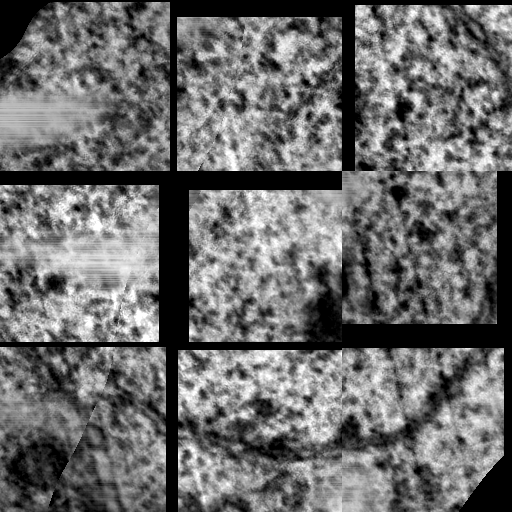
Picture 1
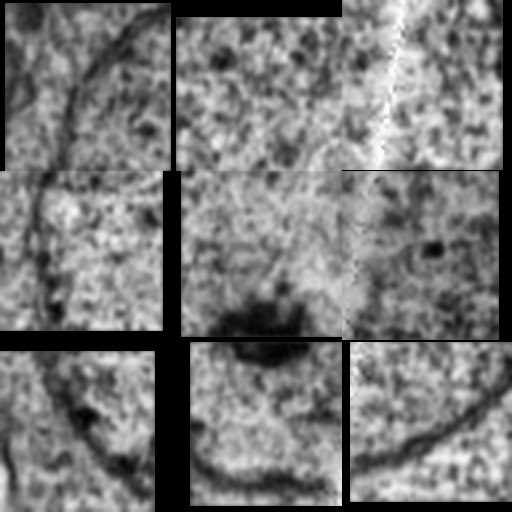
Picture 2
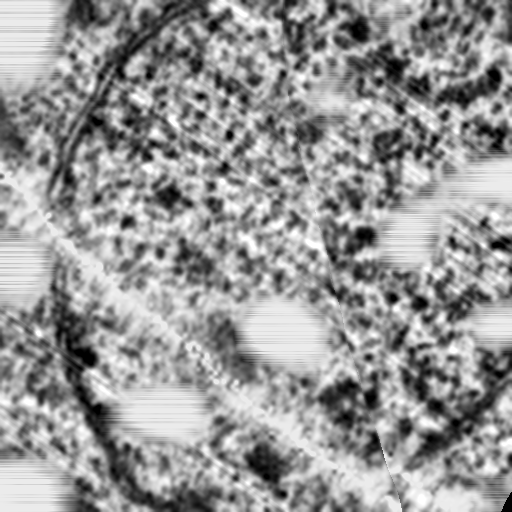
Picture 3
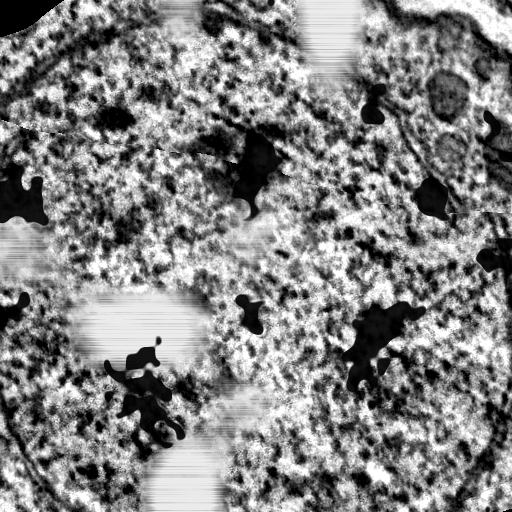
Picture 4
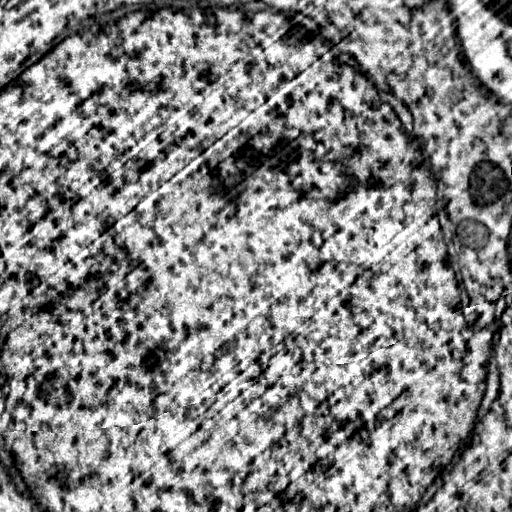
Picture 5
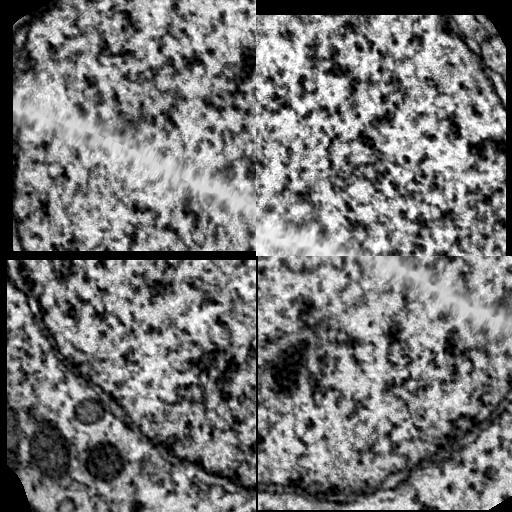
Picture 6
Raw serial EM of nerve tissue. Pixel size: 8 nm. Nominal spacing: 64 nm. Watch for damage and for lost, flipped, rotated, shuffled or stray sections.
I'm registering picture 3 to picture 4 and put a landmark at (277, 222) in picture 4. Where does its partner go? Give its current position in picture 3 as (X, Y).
(226, 295)

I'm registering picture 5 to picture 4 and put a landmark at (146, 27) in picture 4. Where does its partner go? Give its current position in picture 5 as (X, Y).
(230, 15)

